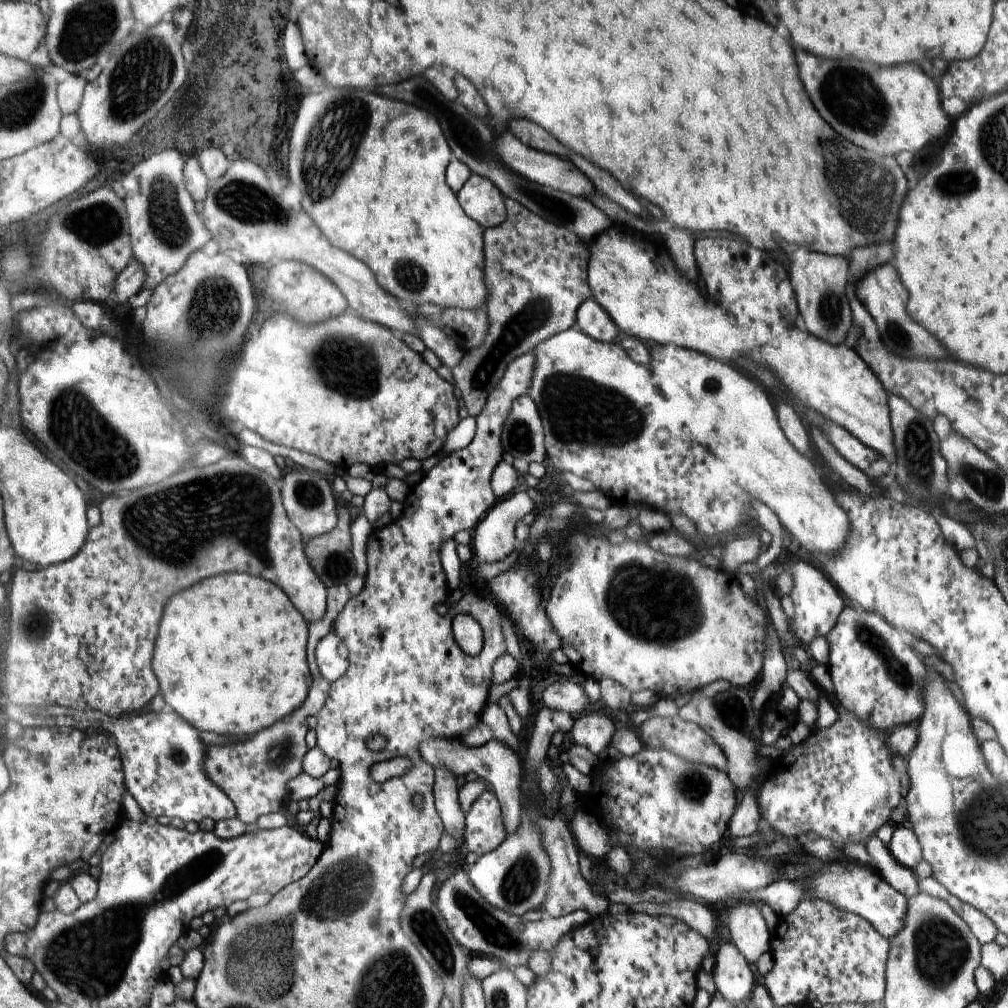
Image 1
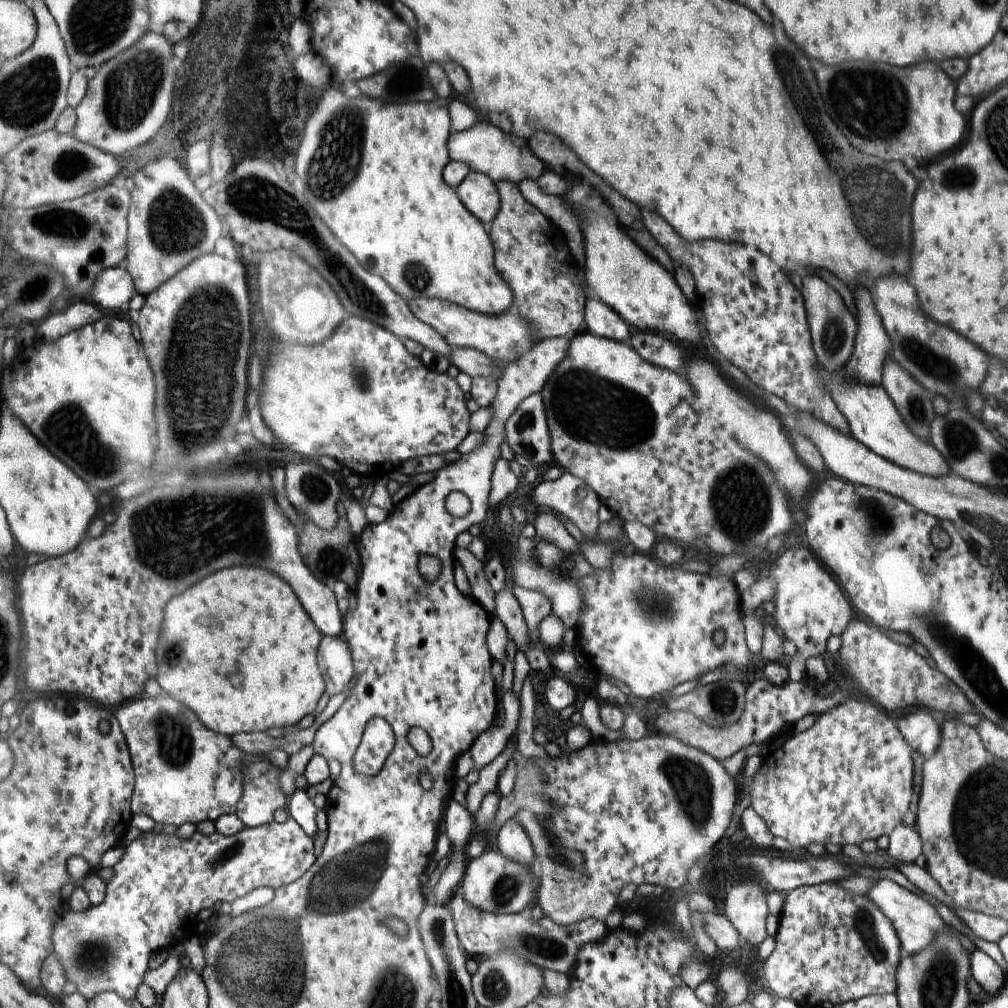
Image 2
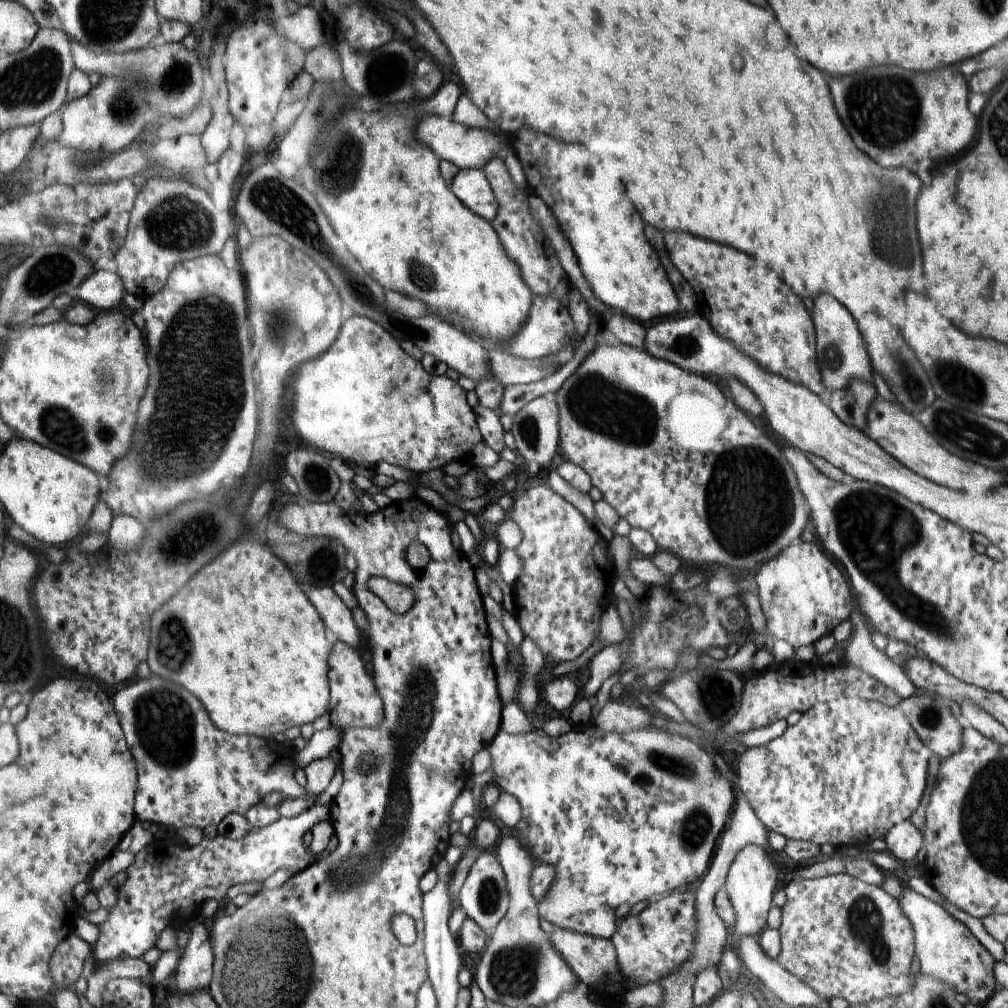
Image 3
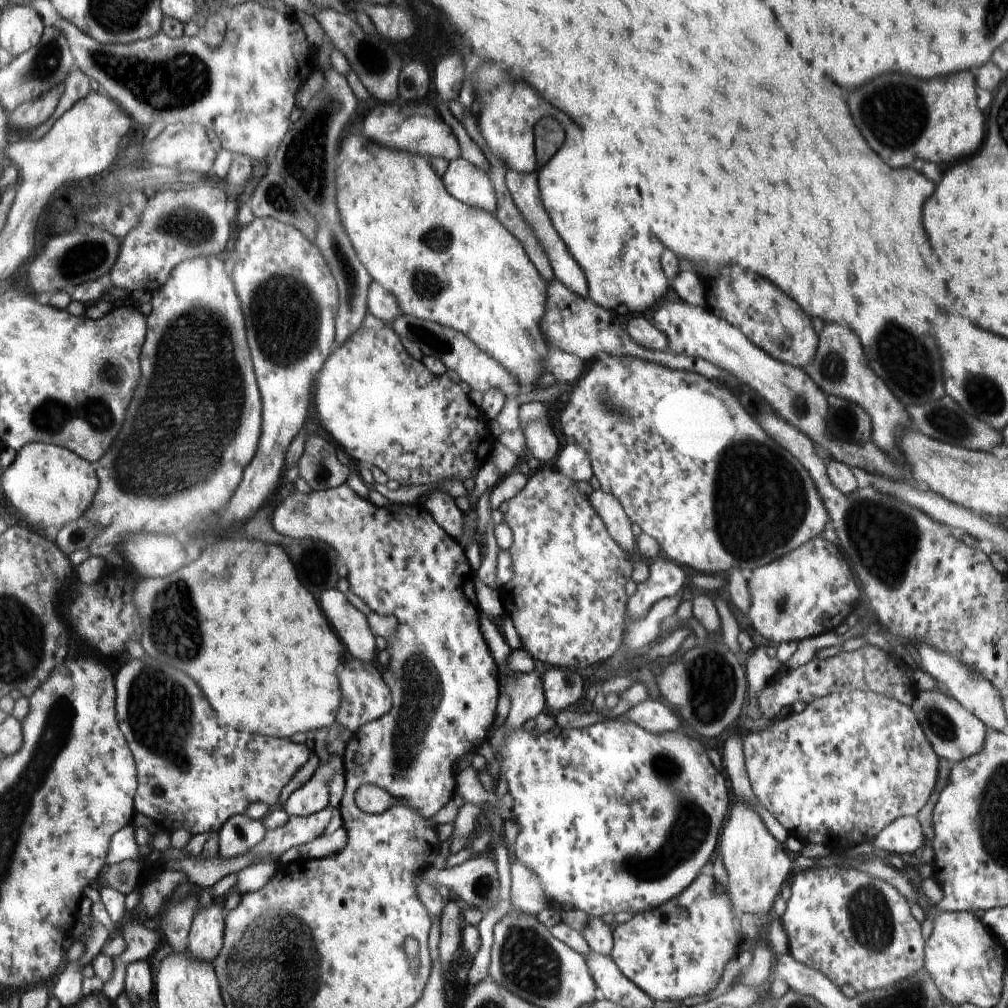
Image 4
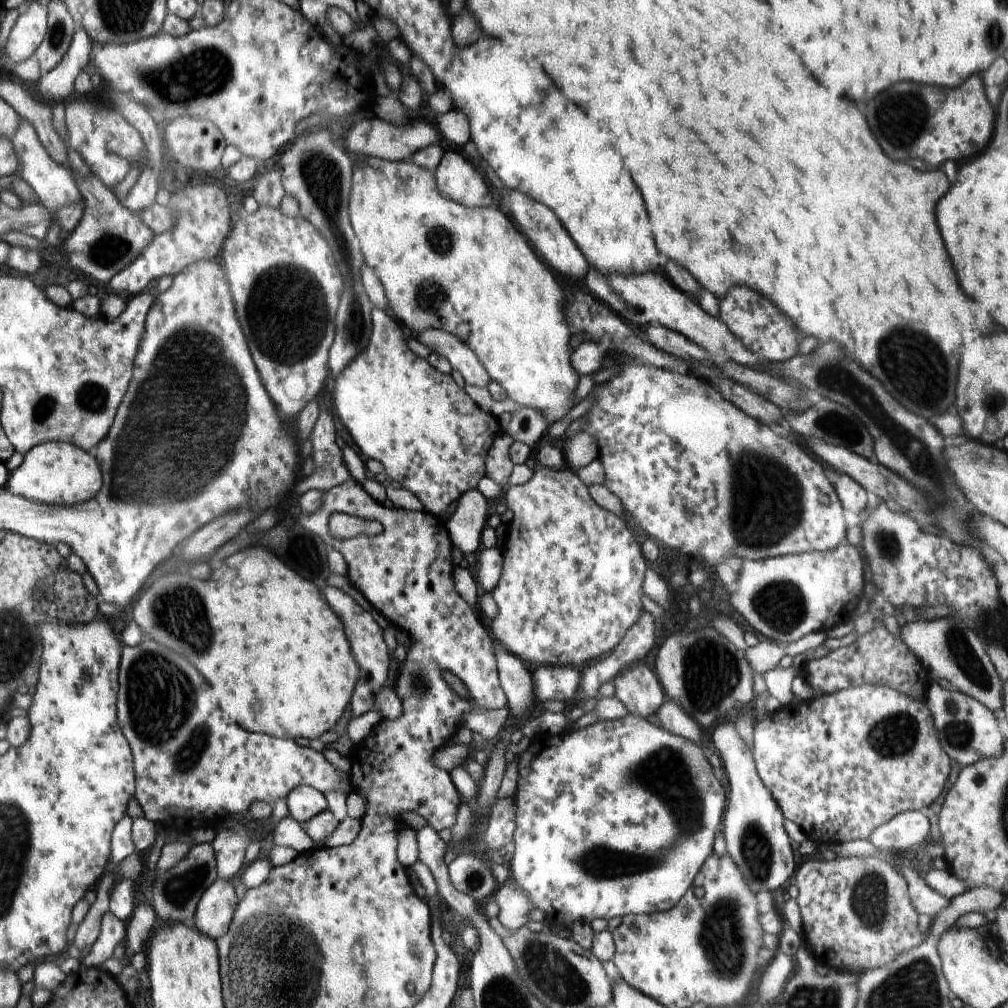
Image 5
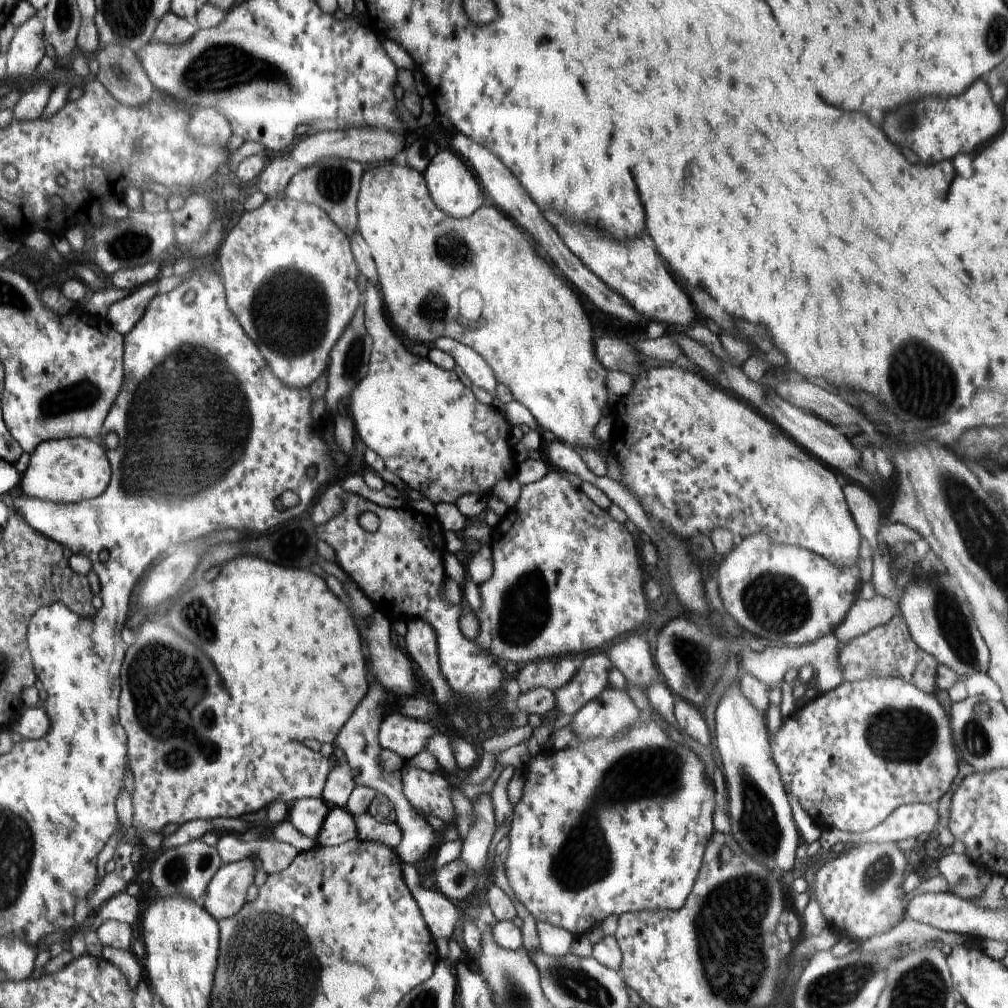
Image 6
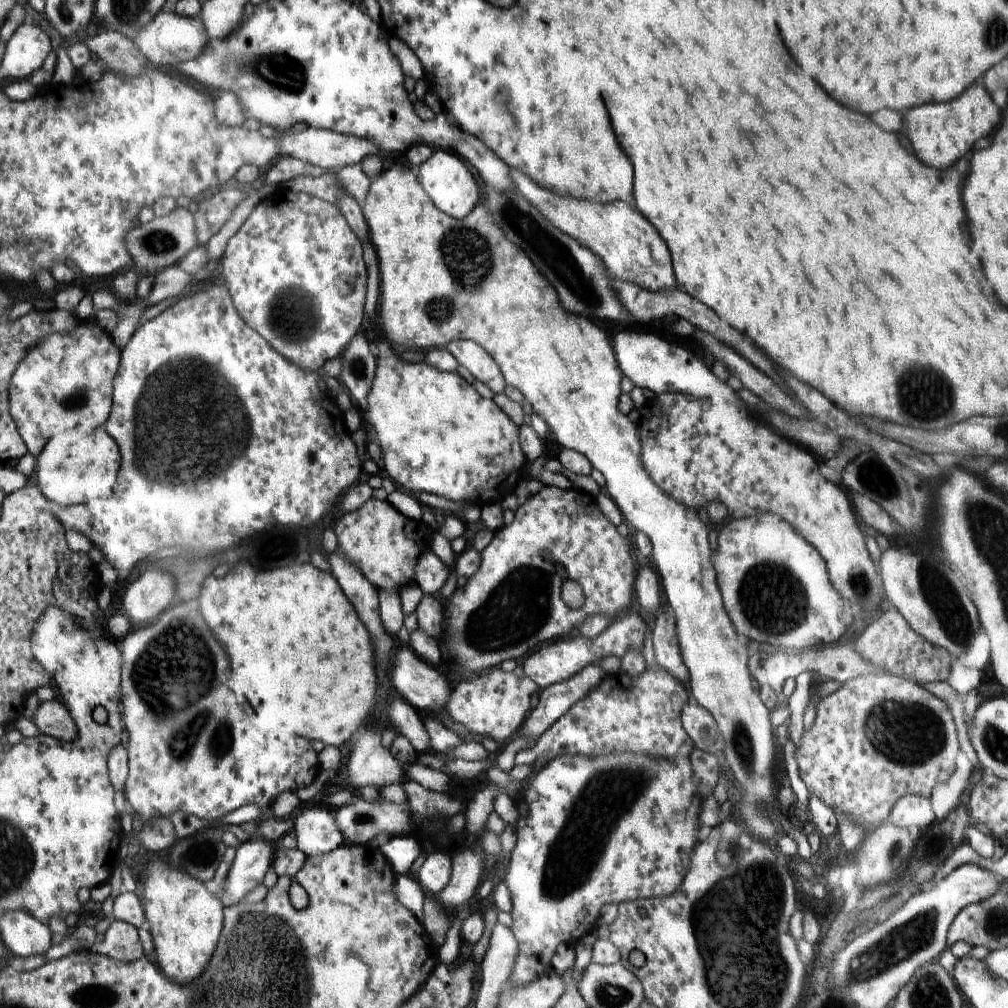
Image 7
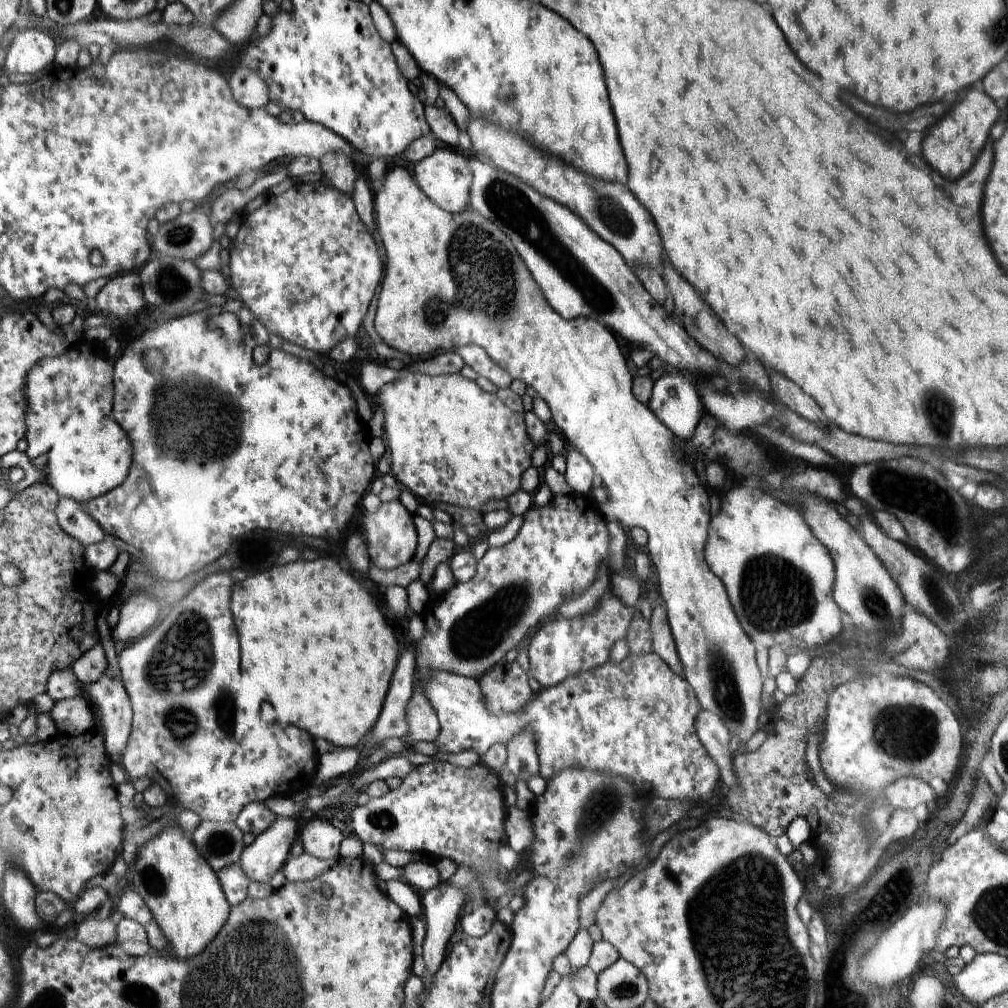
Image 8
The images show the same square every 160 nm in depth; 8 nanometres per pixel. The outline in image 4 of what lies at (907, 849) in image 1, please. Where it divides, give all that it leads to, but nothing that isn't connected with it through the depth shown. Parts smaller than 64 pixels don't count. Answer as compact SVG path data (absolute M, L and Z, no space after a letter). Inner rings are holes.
M904 815L885 826L872 843L878 853L898 854L907 858L920 850L924 840L925 836L917 817Z

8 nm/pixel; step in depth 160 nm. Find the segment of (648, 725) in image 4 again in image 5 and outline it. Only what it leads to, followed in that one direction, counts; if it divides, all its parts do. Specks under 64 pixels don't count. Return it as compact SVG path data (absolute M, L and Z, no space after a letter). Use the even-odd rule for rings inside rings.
M670 700L664 701L656 710L655 717L662 729L689 738L690 742L700 740L700 726L678 703Z

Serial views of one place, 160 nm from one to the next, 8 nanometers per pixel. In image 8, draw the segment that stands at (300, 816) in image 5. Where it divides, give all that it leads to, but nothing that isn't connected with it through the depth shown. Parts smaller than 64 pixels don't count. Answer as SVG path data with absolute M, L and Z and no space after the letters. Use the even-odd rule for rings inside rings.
M310 818L299 830L299 840L303 842L305 852L319 859L336 859L344 839L342 832L325 819Z

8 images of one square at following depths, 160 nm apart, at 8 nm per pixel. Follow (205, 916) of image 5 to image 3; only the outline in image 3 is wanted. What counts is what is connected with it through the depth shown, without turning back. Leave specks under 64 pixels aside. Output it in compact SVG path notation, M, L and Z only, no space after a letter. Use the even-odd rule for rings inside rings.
M198 923L189 930L186 946L168 984L180 995L206 989L212 982L213 962L212 932L208 934L204 924Z

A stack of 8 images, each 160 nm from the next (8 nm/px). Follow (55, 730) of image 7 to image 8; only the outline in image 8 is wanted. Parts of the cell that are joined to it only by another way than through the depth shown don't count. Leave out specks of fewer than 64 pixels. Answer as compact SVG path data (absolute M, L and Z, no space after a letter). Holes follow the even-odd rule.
M85 695L55 701L48 712L59 736L78 737L93 729L96 716Z

